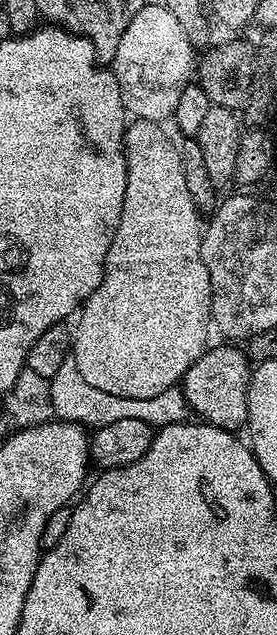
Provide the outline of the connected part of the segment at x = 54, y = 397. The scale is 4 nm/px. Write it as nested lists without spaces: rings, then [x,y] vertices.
[[[71,355],[63,361],[62,367],[50,380],[49,388],[51,389],[52,411],[60,422],[78,423],[91,429],[109,425],[124,418],[138,418],[139,421],[151,424],[154,429],[173,427],[186,422],[191,413],[184,390],[180,386],[164,390],[158,396],[151,398],[112,396],[111,393],[88,384]]]

